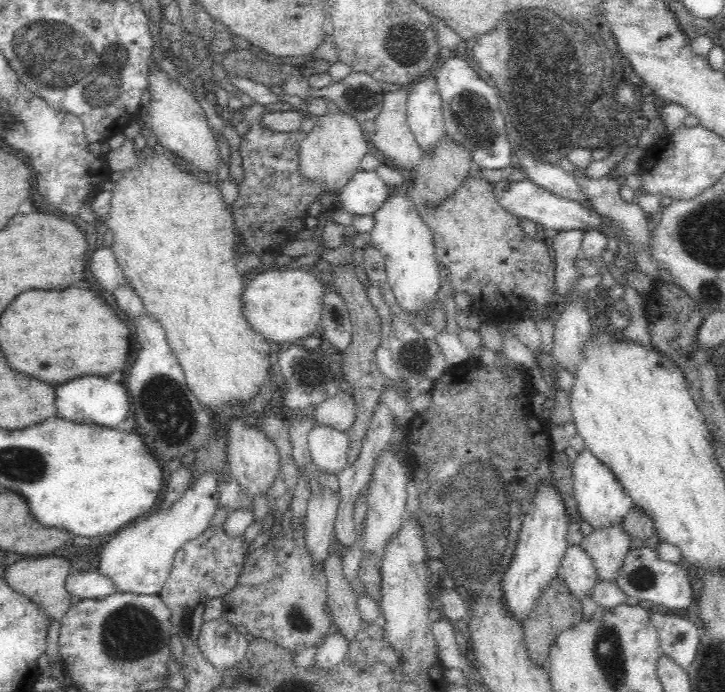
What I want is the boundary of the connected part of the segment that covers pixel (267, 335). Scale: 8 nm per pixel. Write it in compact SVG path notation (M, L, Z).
M261 269L244 287L242 312L251 328L264 339L278 344L293 343L311 336L318 328L322 314L322 298L327 292L329 291L326 290L324 279L317 278L308 270Z

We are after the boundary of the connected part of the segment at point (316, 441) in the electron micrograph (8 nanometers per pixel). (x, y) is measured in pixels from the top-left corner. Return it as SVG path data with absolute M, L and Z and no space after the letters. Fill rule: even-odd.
M318 422L314 423L311 429L308 447L316 470L335 475L348 468L347 455L350 452L350 444L345 432Z

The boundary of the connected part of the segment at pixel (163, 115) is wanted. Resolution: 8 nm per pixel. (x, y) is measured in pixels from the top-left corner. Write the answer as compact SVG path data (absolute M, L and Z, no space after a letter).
M152 67L147 74L149 95L149 105L147 116L150 119L151 130L154 131L159 148L168 148L170 153L177 154L191 166L190 170L206 173L211 179L216 179L216 168L219 165L220 153L218 149L217 139L213 136L213 131L210 129L206 121L206 115L200 103L196 100L194 94L186 90L176 80L170 79L168 74L161 67Z

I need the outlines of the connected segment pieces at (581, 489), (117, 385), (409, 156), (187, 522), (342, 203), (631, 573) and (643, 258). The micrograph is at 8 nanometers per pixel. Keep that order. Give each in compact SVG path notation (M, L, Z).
M582 450L572 454L574 498L576 499L578 517L582 521L587 521L596 528L608 528L608 526L618 526L623 524L626 514L630 512L633 502L632 497L626 493L626 489L620 485L618 479L610 468L590 451Z
M82 376L56 386L55 406L60 418L82 424L118 426L132 416L131 398L124 381L110 382L105 376Z
M406 86L385 87L382 97L382 108L375 119L364 121L361 125L364 138L373 142L374 146L386 157L393 161L393 166L413 170L421 161L422 149L416 142L414 133L407 123L407 96L409 89Z
M214 469L205 470L180 496L177 502L174 502L170 508L159 510L156 514L146 515L137 521L122 527L110 535L110 540L102 548L102 556L98 569L114 582L114 588L118 592L131 592L134 594L159 594L165 585L166 579L170 574L173 565L174 553L181 548L185 542L192 541L199 537L208 524L213 519L216 510L219 508L218 484L222 481L222 472Z
M358 170L338 193L336 206L353 215L372 215L390 196L390 185L377 173Z
M654 542L645 543L641 548L629 548L617 570L615 583L626 596L638 600L650 600L654 608L668 608L668 610L688 609L696 603L690 583L690 571L682 560L668 562L658 557Z
M575 168L573 174L574 177L576 177L576 181L578 181L577 183L582 194L585 194L585 197L591 203L591 208L599 212L600 215L613 220L613 222L618 225L618 228L622 229L624 240L628 239L628 241L634 245L633 256L635 257L637 270L650 275L652 280L660 281L657 271L660 266L655 260L652 260L649 255L649 246L647 246L647 244L650 230L648 229L646 214L642 211L641 205L623 200L620 195L620 185L614 178L589 178L585 168Z

